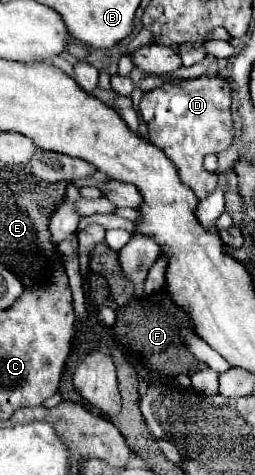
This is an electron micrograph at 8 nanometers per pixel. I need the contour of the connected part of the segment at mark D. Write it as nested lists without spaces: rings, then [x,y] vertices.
[[[203,75],[179,85],[165,83],[145,93],[139,109],[149,125],[149,141],[171,159],[181,181],[191,187],[199,199],[205,199],[215,189],[217,175],[203,167],[203,157],[225,151],[233,141],[229,83],[219,75]]]

